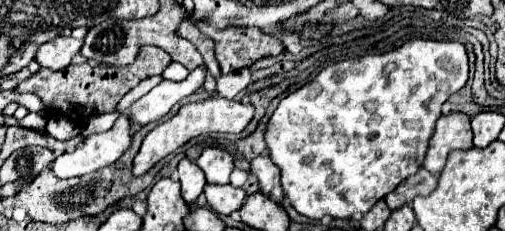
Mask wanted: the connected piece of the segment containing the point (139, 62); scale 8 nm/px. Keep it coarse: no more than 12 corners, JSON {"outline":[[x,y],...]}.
{"outline":[[152,45],[128,67],[84,61],[16,87],[80,125],[114,111],[172,59]]}

